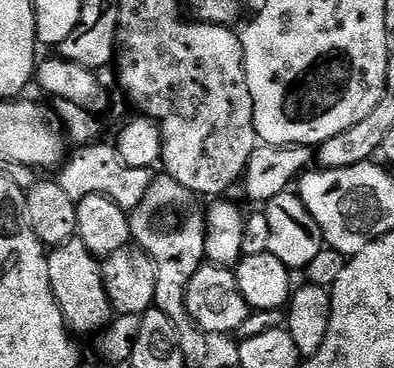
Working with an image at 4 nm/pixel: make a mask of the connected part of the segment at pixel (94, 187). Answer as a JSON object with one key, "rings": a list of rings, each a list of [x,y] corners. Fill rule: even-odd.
{"rings":[[[100,143],[83,145],[73,156],[71,153],[59,171],[58,183],[76,203],[90,196],[106,196],[120,209],[130,214],[146,196],[146,191],[154,179],[153,173],[148,168],[127,167],[120,160],[119,149],[115,145]]]}

